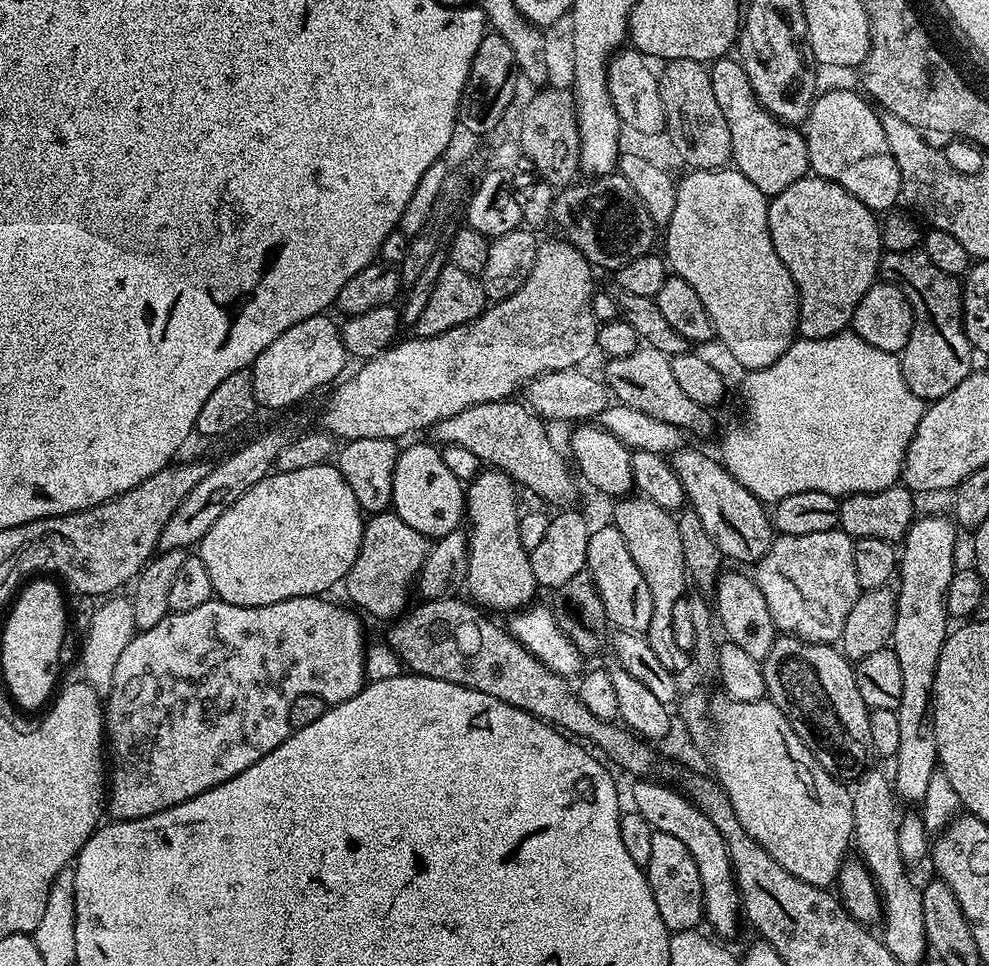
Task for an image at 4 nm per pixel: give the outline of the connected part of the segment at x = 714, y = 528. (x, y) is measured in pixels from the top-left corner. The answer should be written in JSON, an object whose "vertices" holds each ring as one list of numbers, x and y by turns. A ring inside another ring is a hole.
{"vertices":[[681,446,671,453,670,463,676,477,682,482,687,503,696,512,706,528,706,533,730,561,741,560,755,565,768,553,774,539,774,524,767,507,742,482,738,482,724,469,715,455,707,456,696,448]]}

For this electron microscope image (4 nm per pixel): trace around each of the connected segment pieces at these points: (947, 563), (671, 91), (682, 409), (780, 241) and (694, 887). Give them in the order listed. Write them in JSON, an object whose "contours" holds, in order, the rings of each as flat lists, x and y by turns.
{"contours":[[[947,515,922,516,913,519,912,525,908,527,898,556,900,588,895,589,896,617,890,645,894,654,898,654,902,670,902,702,896,709,900,742,894,757,894,792,903,803,905,800,914,806,919,805,926,796,930,776,938,769,940,759,932,721,932,687,944,639,950,631,948,588,958,571,957,529,953,521]],[[669,60,659,69,658,79,662,106,666,110,664,127,677,157,685,160,689,169,701,172,729,167,732,159,730,129,726,127,726,118,714,98,709,69,697,60]],[[641,346,622,358,611,358,607,363,602,379,619,403,634,406,634,410,642,410,642,414,650,414,650,418,658,418,658,422,670,422,670,426,678,426,688,434,704,436,711,430,709,409,694,402,678,387,670,370,670,358,662,354,662,350]],[[809,174,769,199,768,225,774,250,790,270,800,295,797,333,813,340,845,331,858,302,862,302,862,294,878,280,882,224,877,213,862,206,842,186]],[[653,831,650,862,646,869,648,885,658,905,658,915,668,927,669,933,690,932,701,927,704,920,704,899,702,898,702,878,698,878,698,866,690,858,690,850,674,838,674,834]]]}

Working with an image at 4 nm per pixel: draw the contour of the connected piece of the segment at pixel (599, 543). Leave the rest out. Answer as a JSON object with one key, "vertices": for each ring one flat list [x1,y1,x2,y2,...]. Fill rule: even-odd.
{"vertices":[[605,522,597,532,595,529,589,535,586,570,592,575,594,586,602,598,609,625,622,632,647,633,653,610,650,586,646,578,642,578,642,570,634,566,634,558,630,558,630,550,626,550,626,542,622,542,622,534,618,534,615,524]]}

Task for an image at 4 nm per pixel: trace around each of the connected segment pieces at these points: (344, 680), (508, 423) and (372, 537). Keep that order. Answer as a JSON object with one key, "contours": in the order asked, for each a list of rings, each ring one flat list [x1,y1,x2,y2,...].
{"contours":[[[299,596,286,598,282,602,274,602,270,606,234,606,230,602,213,598,202,602,194,610,185,612,169,612,158,626,150,626,145,632,137,631,131,642,122,650,122,658,118,658,118,666,114,666,114,682,112,689,106,693,104,704,104,735,106,752,110,757,110,795,106,800,106,812,112,820,137,820,150,814,158,814,175,804,186,802,254,766,270,750,274,750,290,735,288,719,292,716,292,703,299,696,308,696,320,688,320,680,328,680,329,705,341,704,343,700,354,698,366,683,364,674,364,654,366,639,364,628,357,613,351,607,343,608,340,604,331,604,328,598,320,596]],[[509,398,482,402,478,406,458,410,458,414,442,418,436,423,434,433,437,445,462,446,473,452,485,465,506,473,521,489,529,488,538,499,548,504,557,504,557,509,568,510,575,505,572,503,576,500,578,480,566,456,564,461,563,454,552,445,548,428,549,425,527,403]],[[373,512,364,521,362,546,358,550,358,558,354,558,354,566,350,566,344,575,342,588,348,591,349,598,353,600,351,603,357,609,365,608,370,615,383,622,391,622,409,607,408,591,411,588,413,591,414,581,429,551,429,537,406,526,395,512]]]}

